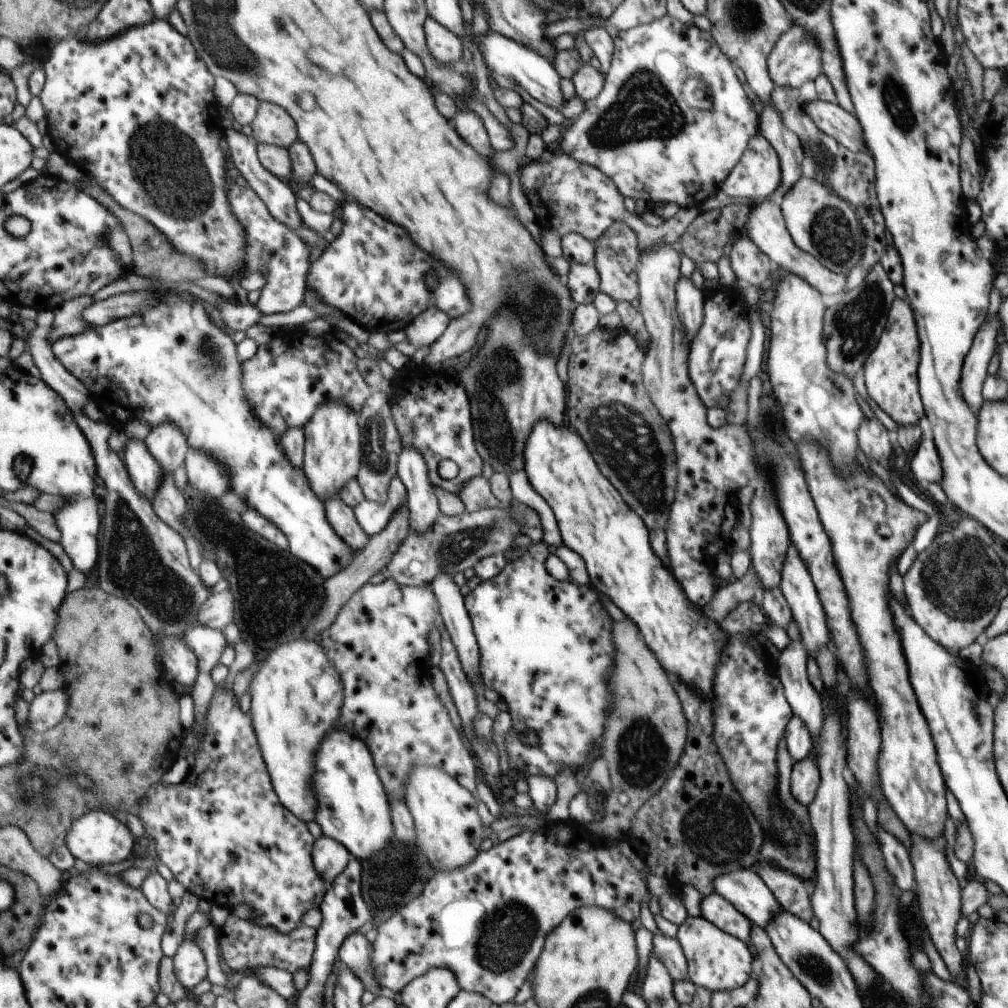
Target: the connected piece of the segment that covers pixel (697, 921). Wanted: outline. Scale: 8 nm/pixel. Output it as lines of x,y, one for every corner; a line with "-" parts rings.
688,917
677,927
676,937
686,960
687,980
695,986
713,991
738,989
751,978
753,951
742,939
719,930
703,917

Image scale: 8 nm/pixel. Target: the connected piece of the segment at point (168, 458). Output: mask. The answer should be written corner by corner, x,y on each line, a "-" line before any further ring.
164,422
152,428
145,439
165,472
173,475
186,462
190,444
184,430
174,422

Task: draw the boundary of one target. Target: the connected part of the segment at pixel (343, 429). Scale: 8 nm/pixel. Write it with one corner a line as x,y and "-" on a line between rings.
340,401
322,405
305,428
306,449
304,471
312,489
322,501
331,501
341,492
348,482
355,480
361,464
360,427
357,414

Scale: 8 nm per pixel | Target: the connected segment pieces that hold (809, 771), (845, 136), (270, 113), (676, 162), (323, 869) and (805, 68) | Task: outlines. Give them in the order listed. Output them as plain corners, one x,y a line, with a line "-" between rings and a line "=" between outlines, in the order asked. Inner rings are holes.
811,756
803,758
803,762
797,761
791,770
791,794
801,804
807,806
816,793
820,779
818,768
=
809,101
801,108
827,136
851,152
858,153
866,148
862,126
853,112
846,111
837,103
=
273,101
260,103
256,121
251,129
258,143
276,144
286,149
300,138
298,123
283,106
=
667,14
655,19
653,22
619,31
617,37
612,41
614,49
609,68
604,72
604,83
599,94
595,98
585,101
583,112
576,116
572,124
563,130
559,141
554,145
553,152
568,154
577,162
598,168
613,181
613,184
624,198
631,198
634,201
641,199
648,203
650,207
659,203
673,202
678,207
695,207
700,209
701,202
705,198
713,196
717,190
721,189
722,182
726,180
731,169
741,160
742,154
746,150
746,145
749,144
751,136
757,131
757,116
755,116
753,106
751,106
749,98
745,96
741,84
737,82
737,76
735,76
733,68
731,68
732,64
729,64
727,58
721,54
719,47
709,33
699,30
694,24
687,26
-
687,78
704,80
708,88
711,89
709,98
711,99
712,106
709,110
698,110
686,104
681,88
683,88
=
321,836
314,844
313,858
322,877
333,884
337,876
347,868
351,855
341,841
=
793,23
768,55
767,66
778,87
798,89
822,72
821,51
816,40

